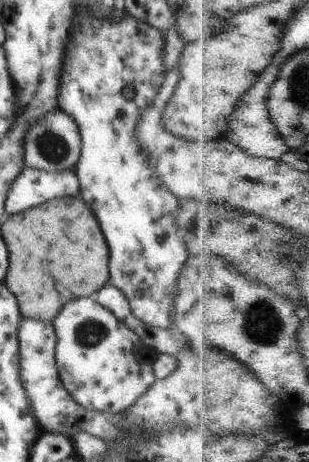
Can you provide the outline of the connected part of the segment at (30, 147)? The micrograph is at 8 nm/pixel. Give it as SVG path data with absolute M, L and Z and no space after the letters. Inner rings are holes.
M53 111L41 117L35 125L29 127L29 133L25 133L25 149L23 149L23 159L25 166L41 171L65 171L75 167L79 159L79 149L81 149L81 137L75 121L63 113L63 111Z

